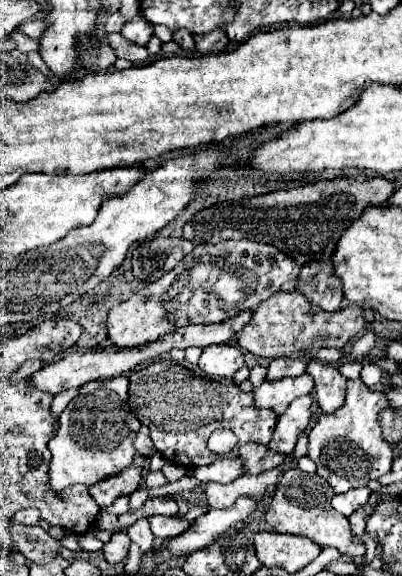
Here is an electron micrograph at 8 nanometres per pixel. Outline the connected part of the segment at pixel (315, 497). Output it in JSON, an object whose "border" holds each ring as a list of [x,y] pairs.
{"border":[[[289,469],[281,475],[281,481],[275,489],[275,495],[273,495],[273,501],[271,501],[271,507],[265,515],[265,519],[273,531],[303,535],[321,547],[335,547],[343,555],[363,557],[365,545],[351,543],[349,519],[331,507],[333,495],[335,495],[333,489],[319,475],[309,475],[309,473],[303,473],[299,469]]]}

